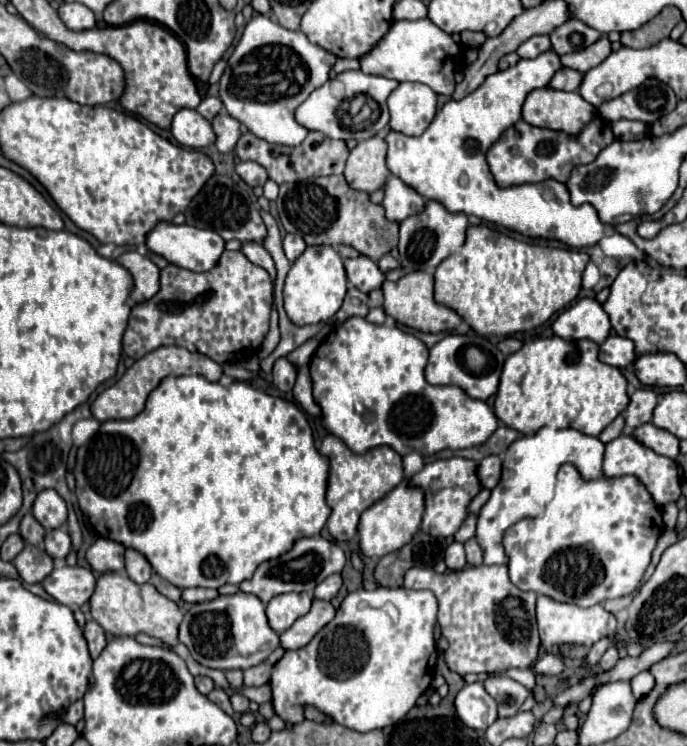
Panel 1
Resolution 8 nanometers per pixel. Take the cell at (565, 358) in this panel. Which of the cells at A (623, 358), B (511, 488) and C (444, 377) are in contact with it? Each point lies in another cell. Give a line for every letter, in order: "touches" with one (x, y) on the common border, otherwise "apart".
A: touches (606, 362)
B: touches (539, 429)
C: touches (500, 375)

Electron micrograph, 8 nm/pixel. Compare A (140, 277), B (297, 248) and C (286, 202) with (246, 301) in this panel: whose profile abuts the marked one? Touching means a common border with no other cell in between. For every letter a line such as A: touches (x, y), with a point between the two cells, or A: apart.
A: touches (154, 294)
B: apart
C: apart

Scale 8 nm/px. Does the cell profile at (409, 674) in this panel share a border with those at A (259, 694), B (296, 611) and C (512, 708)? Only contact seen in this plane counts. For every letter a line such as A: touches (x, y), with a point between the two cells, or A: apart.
A: touches (271, 690)
B: apart
C: apart

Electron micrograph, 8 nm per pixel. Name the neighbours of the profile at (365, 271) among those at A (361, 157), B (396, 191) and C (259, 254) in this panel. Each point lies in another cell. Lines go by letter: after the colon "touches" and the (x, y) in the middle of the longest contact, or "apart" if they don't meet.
A: apart
B: apart
C: apart

